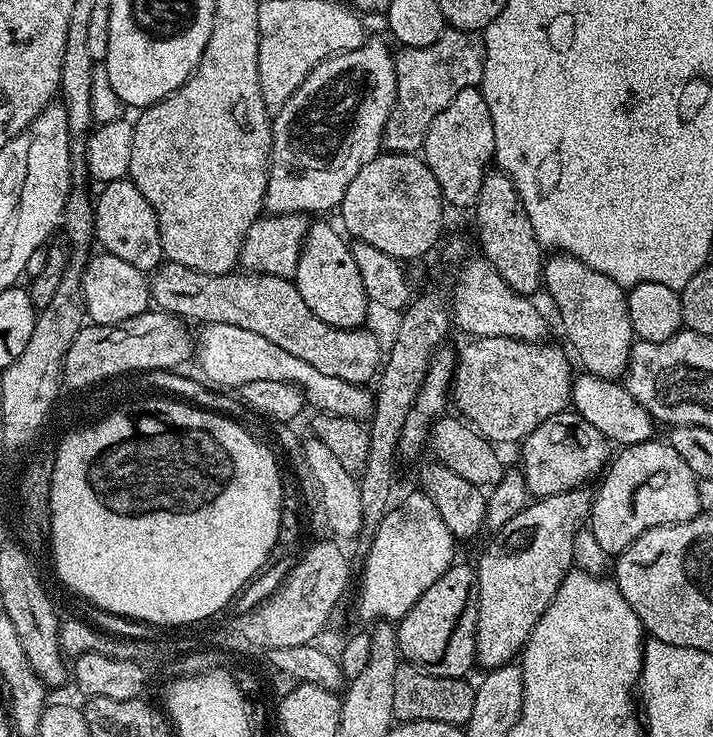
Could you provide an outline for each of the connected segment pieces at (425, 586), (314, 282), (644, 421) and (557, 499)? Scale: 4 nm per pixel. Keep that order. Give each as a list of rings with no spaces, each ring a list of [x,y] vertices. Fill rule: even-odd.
[[[415,490],[400,505],[389,507],[388,512],[382,518],[374,538],[367,545],[368,557],[364,560],[364,573],[360,576],[360,593],[356,596],[356,612],[367,622],[398,622],[446,574],[446,570],[452,567],[457,559],[456,547],[458,541],[452,531],[442,522],[442,514],[438,514],[438,506],[423,490]]]
[[[309,223],[294,283],[298,294],[302,294],[306,306],[314,310],[319,320],[335,328],[351,330],[365,323],[370,301],[363,288],[362,277],[358,272],[357,263],[354,262],[349,241],[339,231],[337,232],[328,224]]]
[[[589,372],[577,375],[572,382],[570,404],[579,416],[590,422],[590,426],[602,430],[604,437],[613,445],[641,444],[657,435],[657,421],[652,419],[646,406],[642,406],[642,402],[638,402],[638,398],[634,398],[634,394],[630,394],[628,387],[620,380],[607,380]]]
[[[587,487],[571,488],[568,492],[559,492],[553,496],[545,496],[536,498],[528,504],[528,506],[514,518],[507,522],[502,528],[492,536],[493,540],[489,542],[488,549],[480,556],[480,564],[475,565],[476,577],[478,578],[478,618],[476,619],[476,664],[484,670],[493,668],[501,668],[504,664],[513,663],[524,650],[524,644],[530,638],[530,634],[534,630],[534,626],[538,622],[538,618],[542,618],[542,614],[546,610],[546,606],[550,606],[550,602],[554,598],[554,594],[558,590],[558,586],[562,586],[562,578],[566,578],[566,574],[573,571],[574,561],[574,538],[582,530],[580,524],[589,519],[592,511],[593,493]]]

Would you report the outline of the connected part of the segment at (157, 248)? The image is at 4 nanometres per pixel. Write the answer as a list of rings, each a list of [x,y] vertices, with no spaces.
[[[131,178],[115,180],[109,184],[103,185],[99,189],[100,197],[94,200],[94,240],[98,245],[101,244],[103,251],[107,255],[114,258],[122,258],[122,262],[130,262],[130,266],[134,266],[138,271],[151,274],[165,259],[162,250],[162,238],[158,230],[158,218],[154,214],[154,210],[150,206],[150,202],[146,202],[146,198],[142,198],[142,190],[138,190],[138,186],[134,186]]]

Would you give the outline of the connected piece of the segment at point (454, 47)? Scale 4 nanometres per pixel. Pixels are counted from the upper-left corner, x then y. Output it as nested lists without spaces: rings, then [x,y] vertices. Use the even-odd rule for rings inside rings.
[[[449,27],[440,35],[438,42],[434,42],[430,46],[401,47],[399,51],[394,56],[396,61],[396,97],[394,106],[390,110],[390,118],[386,118],[382,148],[385,152],[416,154],[423,149],[426,130],[430,130],[430,122],[434,122],[434,118],[438,114],[442,114],[442,110],[446,106],[450,106],[450,102],[458,94],[462,94],[462,90],[479,85],[480,79],[484,76],[484,37],[474,32],[463,32],[457,28]]]

